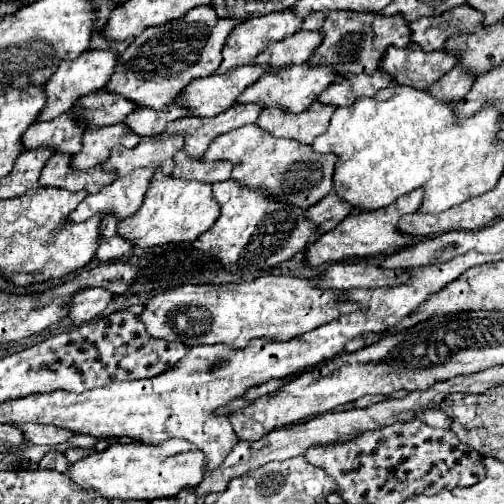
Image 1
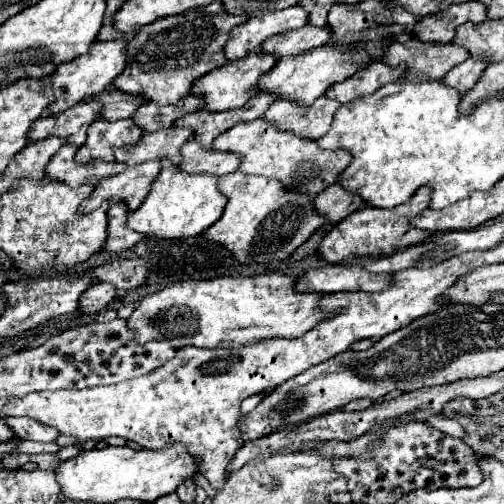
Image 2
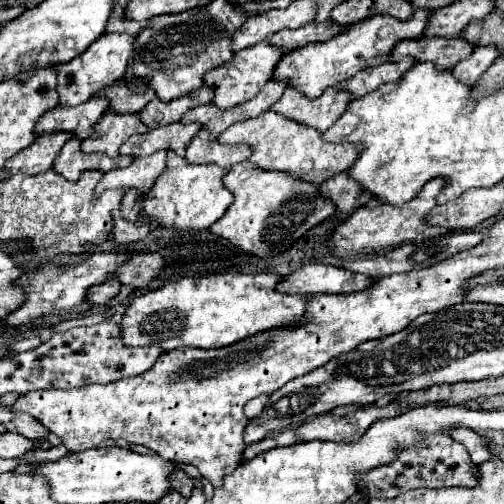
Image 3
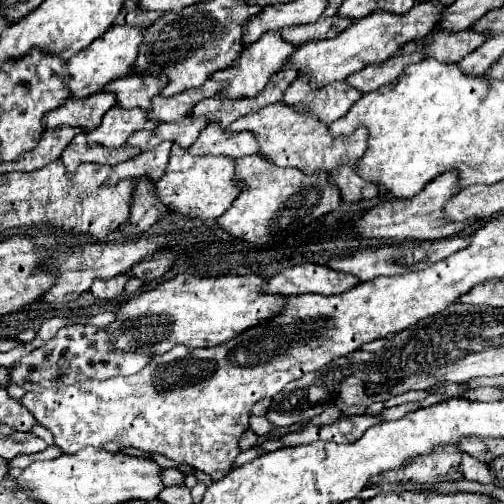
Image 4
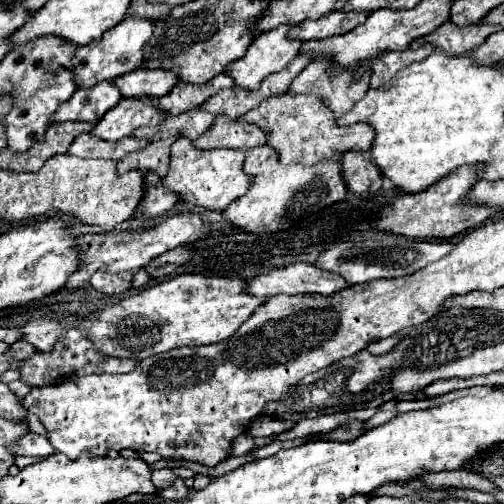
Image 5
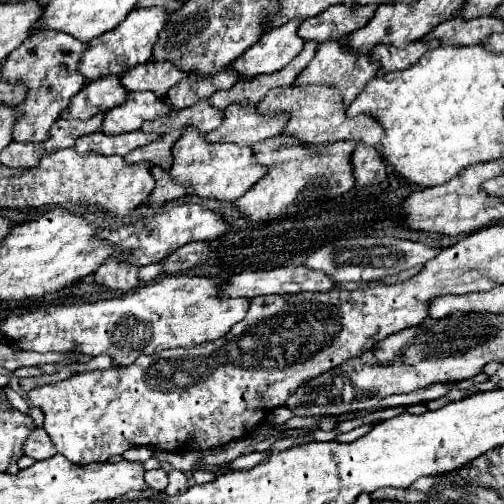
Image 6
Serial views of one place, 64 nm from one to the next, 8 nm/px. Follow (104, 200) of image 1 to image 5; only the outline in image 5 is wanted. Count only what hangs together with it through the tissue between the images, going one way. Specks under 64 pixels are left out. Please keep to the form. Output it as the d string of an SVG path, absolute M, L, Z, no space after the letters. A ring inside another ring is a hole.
M176 134L156 140L156 142L150 142L142 150L130 152L128 156L124 156L118 162L118 172L126 172L126 170L136 168L136 170L154 170L160 176L164 176L170 168L170 146L174 140L176 140Z

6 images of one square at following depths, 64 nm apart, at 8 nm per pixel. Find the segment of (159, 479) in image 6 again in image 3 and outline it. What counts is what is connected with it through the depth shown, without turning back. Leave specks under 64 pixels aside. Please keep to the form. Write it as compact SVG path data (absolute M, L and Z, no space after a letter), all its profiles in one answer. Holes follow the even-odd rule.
M182 470L174 472L174 476L170 476L170 482L172 482L174 490L180 490L182 494L190 496L190 492L192 492L192 480Z

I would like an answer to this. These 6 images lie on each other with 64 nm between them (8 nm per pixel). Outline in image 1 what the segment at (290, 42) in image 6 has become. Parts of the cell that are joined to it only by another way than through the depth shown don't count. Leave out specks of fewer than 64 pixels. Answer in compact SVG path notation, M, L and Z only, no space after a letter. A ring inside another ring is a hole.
M244 64L244 66L236 66L224 74L212 74L212 76L206 76L206 78L198 78L198 80L192 80L192 84L188 84L188 88L184 88L182 96L176 98L176 102L180 106L188 106L190 114L194 116L206 116L206 118L212 118L212 116L218 116L220 112L232 108L232 106L238 106L238 96L246 90L246 86L254 84L264 72L268 72L270 66L268 64Z

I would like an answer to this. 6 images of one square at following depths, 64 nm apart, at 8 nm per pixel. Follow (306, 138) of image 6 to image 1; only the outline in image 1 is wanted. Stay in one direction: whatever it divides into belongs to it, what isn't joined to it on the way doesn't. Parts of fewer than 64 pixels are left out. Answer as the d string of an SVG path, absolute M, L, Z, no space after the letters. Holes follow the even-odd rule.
M258 124L240 126L224 136L218 136L208 146L208 152L202 156L204 160L230 160L234 164L232 178L244 182L248 188L264 188L276 200L286 200L290 204L308 208L322 200L334 186L334 168L340 162L334 154L318 154L312 146L290 140L276 138L270 132L262 130Z

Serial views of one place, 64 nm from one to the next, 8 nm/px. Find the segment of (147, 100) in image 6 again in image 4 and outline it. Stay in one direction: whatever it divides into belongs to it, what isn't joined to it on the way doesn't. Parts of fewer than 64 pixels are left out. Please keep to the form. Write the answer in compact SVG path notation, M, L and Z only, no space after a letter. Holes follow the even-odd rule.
M114 106L112 110L108 110L100 122L98 128L94 128L92 132L86 134L90 144L104 144L110 148L118 148L122 146L128 136L136 130L152 130L156 128L158 122L150 120L144 108L122 108L122 106Z

